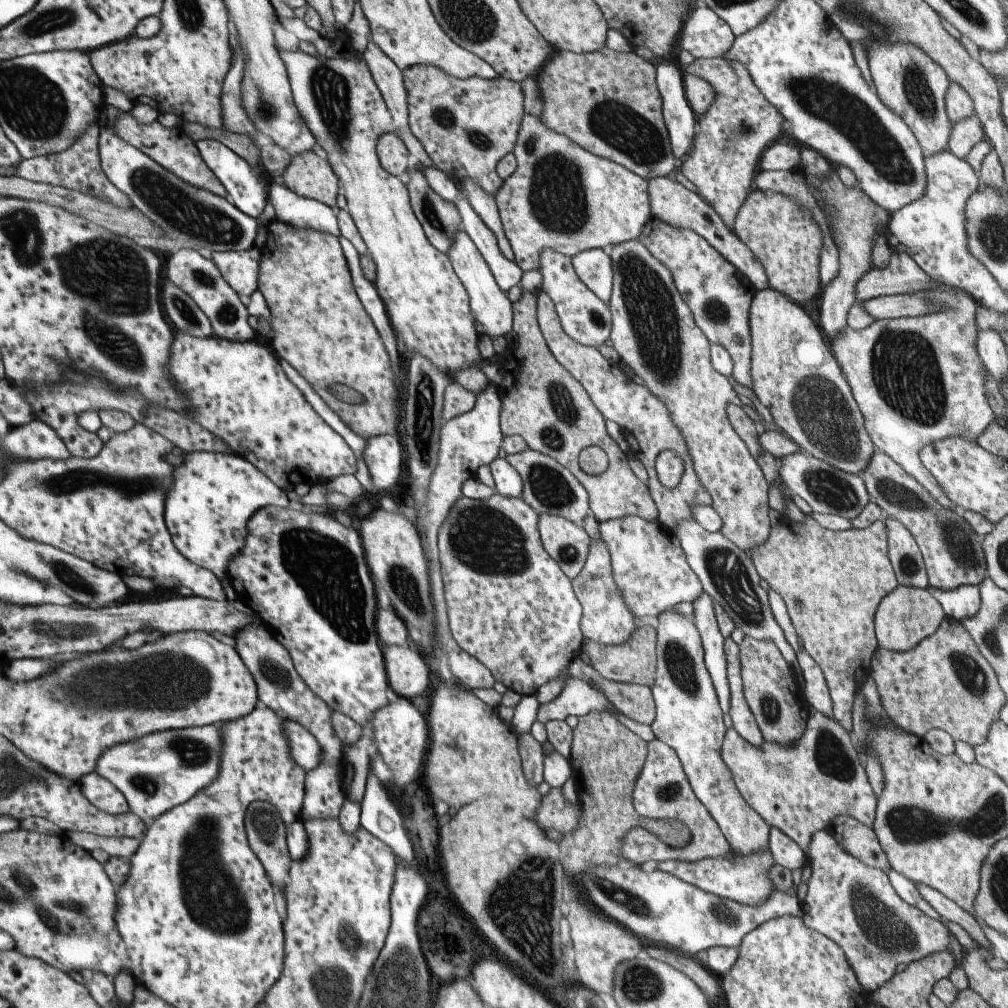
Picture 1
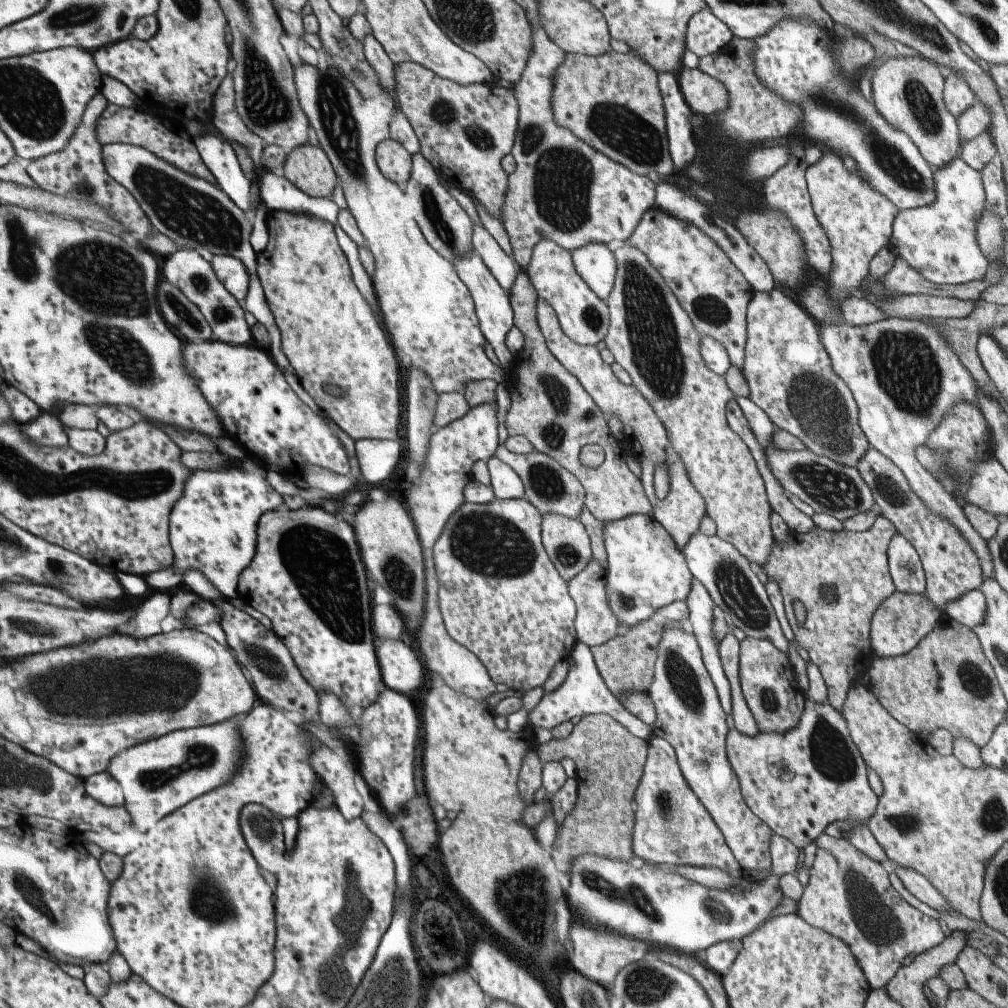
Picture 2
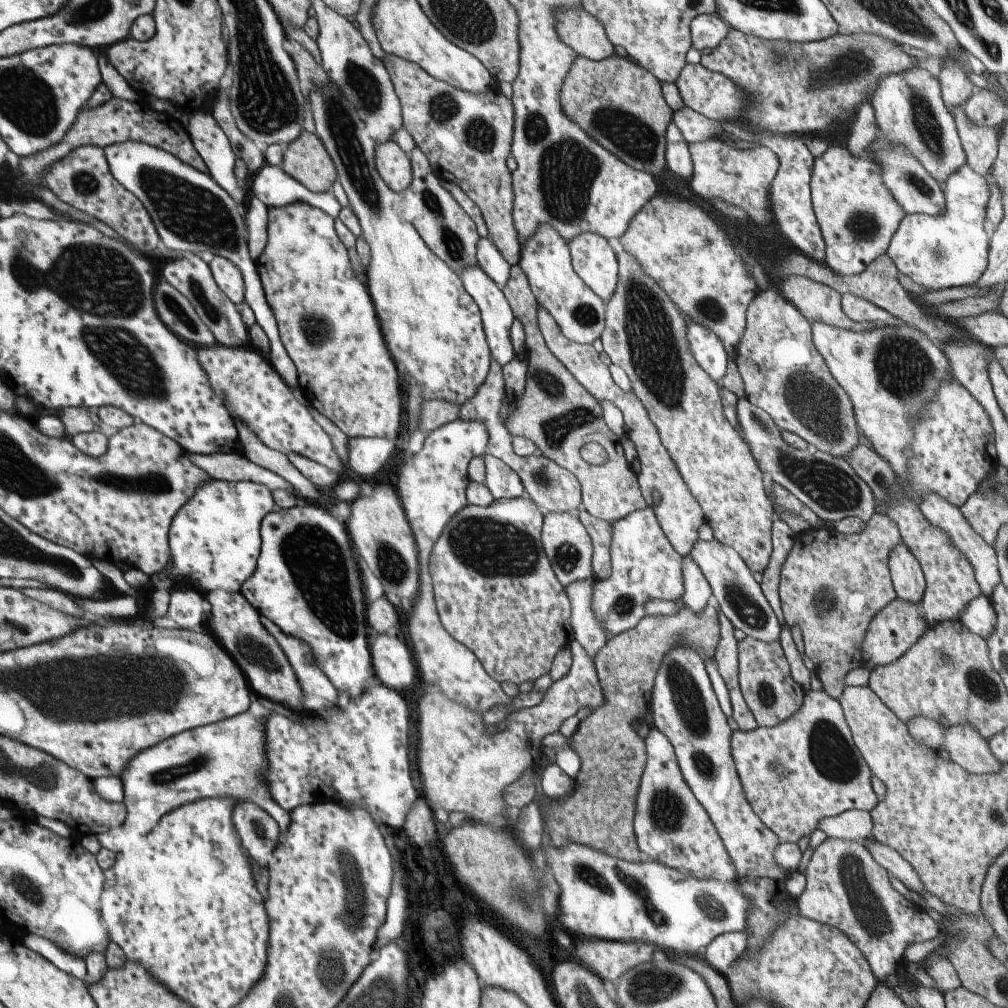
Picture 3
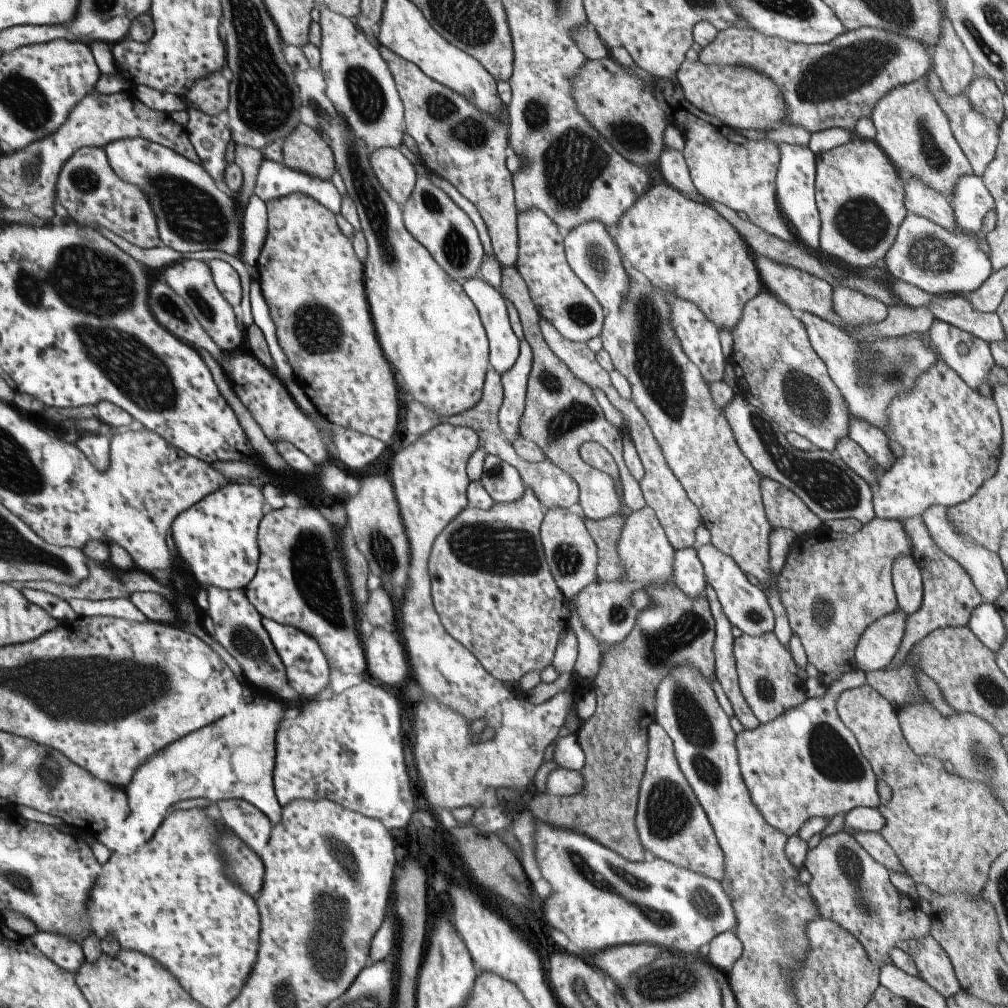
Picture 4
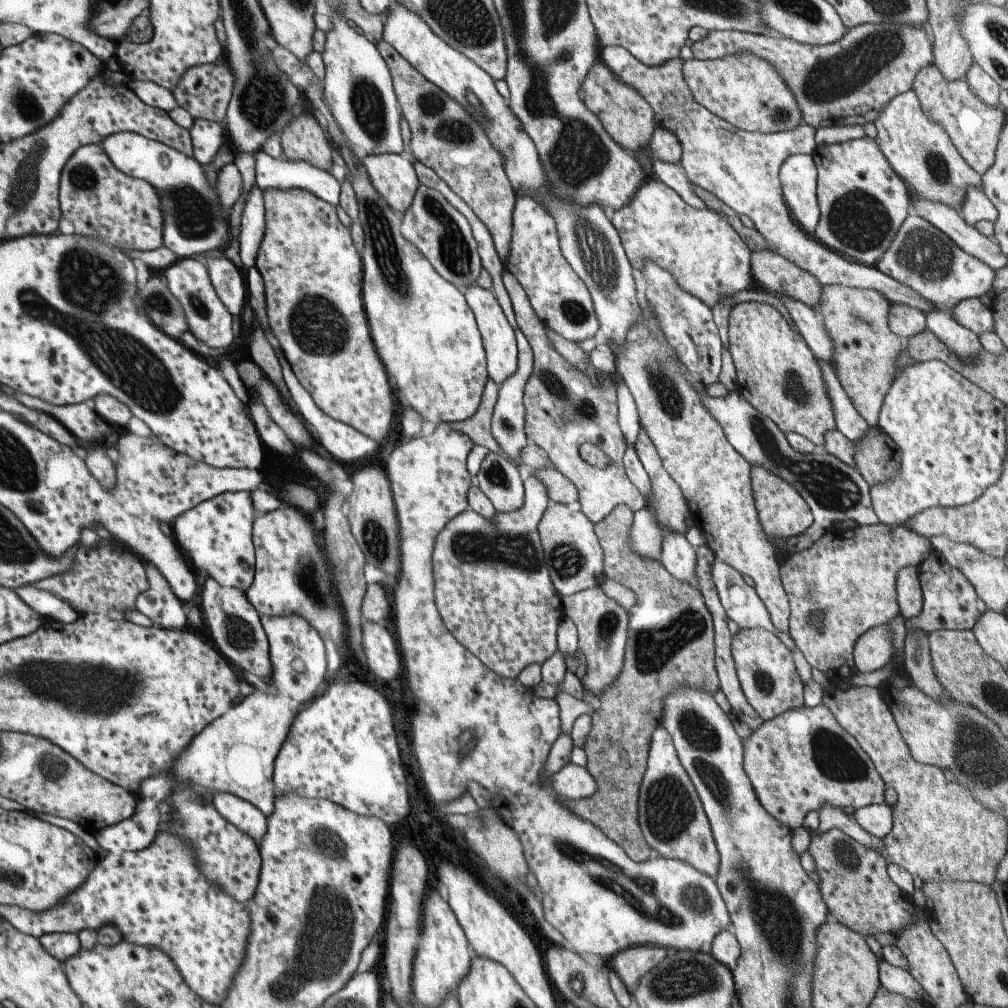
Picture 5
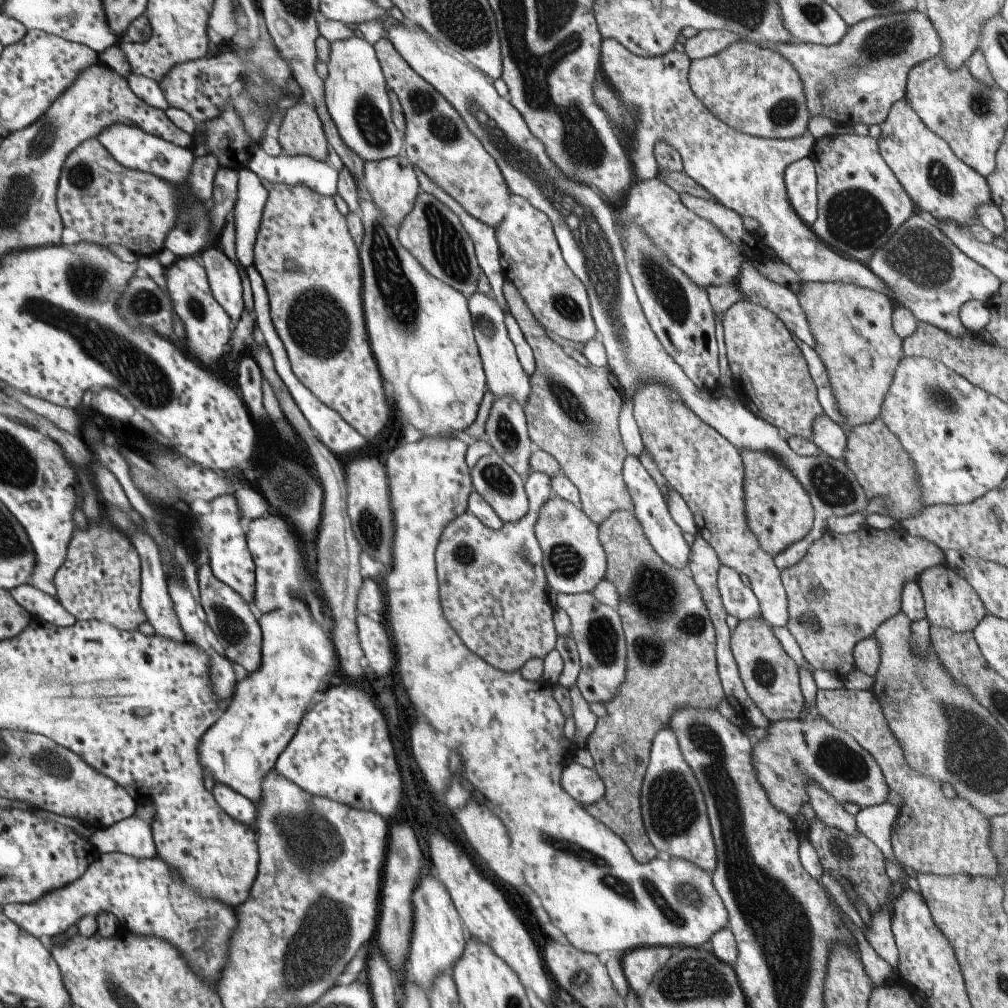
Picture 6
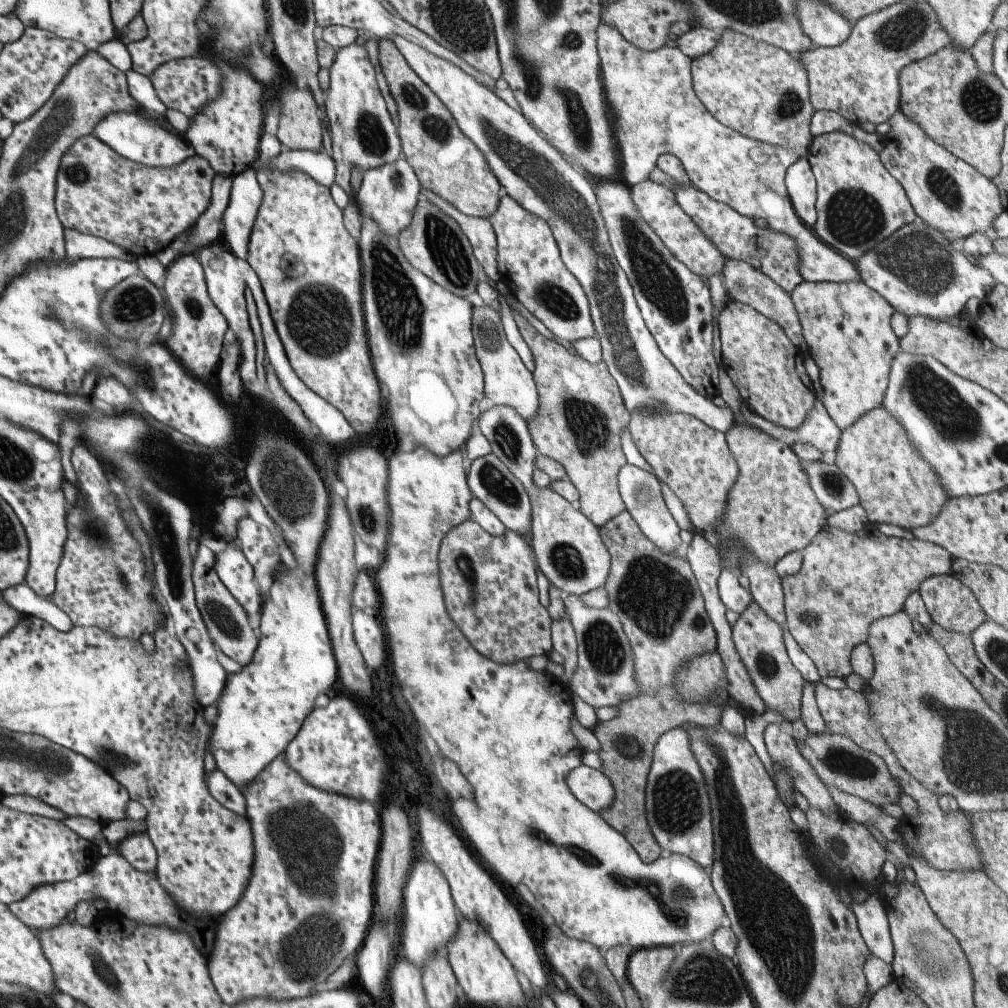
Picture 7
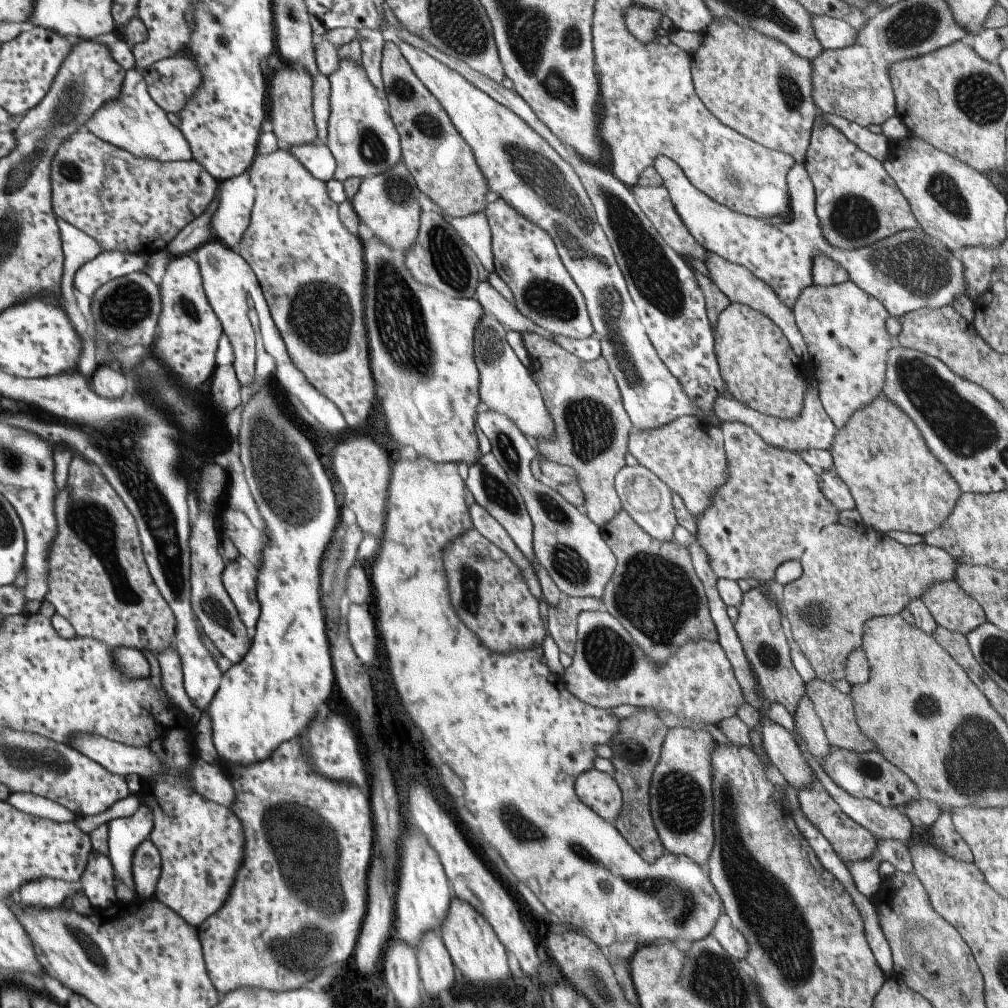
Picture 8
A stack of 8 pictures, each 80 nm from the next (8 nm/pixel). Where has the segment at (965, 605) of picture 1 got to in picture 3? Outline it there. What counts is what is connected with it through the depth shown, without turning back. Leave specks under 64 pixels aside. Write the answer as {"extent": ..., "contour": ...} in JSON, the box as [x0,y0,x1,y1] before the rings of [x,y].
{"extent":[959,594,996,640],"contour":[[[981,594],[971,599],[960,614],[959,622],[985,640],[996,627],[996,614],[990,600]]]}

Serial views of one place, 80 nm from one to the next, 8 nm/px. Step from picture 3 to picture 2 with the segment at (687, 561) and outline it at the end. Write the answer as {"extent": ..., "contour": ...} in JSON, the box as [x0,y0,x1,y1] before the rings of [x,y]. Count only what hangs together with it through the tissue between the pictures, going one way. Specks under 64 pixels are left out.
{"extent":[684,576,730,714],"contour":[[[692,576],[689,592],[684,598],[688,608],[686,624],[691,629],[695,642],[700,648],[702,663],[713,683],[722,711],[730,714],[730,688],[725,678],[721,661],[717,652],[718,643],[712,636],[710,622],[713,602],[707,589]]]}

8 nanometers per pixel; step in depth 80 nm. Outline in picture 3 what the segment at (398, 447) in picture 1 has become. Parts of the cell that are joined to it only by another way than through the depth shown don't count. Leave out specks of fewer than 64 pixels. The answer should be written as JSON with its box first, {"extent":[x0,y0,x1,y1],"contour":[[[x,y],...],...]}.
{"extent":[348,437,393,478],"contour":[[[349,437],[348,464],[359,478],[377,478],[393,456],[393,442],[381,437]]]}

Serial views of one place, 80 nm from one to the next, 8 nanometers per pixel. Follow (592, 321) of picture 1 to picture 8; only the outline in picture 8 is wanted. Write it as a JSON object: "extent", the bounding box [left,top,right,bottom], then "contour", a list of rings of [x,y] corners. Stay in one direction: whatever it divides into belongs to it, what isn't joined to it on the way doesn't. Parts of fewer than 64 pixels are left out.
{"extent":[483,198,594,339],"contour":[[[502,198],[489,199],[483,212],[490,228],[494,271],[511,291],[517,312],[551,335],[572,339],[594,336],[583,295],[565,270],[549,235],[527,222]]]}

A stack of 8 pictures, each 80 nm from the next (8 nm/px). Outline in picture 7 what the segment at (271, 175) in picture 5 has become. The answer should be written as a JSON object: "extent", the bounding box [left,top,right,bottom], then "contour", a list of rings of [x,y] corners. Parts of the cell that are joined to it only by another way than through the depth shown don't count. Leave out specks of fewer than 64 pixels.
{"extent":[253,148,336,188],"contour":[[[285,148],[276,159],[259,158],[253,168],[255,170],[279,169],[280,171],[297,169],[306,172],[312,179],[329,188],[336,182],[336,162],[334,157],[327,155],[325,149],[314,151]]]}

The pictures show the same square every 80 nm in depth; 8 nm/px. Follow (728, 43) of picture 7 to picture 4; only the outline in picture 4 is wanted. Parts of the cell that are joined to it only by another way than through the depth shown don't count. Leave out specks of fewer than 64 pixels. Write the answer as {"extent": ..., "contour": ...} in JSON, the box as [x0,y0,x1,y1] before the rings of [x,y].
{"extent":[675,60,787,131],"contour":[[[684,60],[675,74],[675,80],[691,106],[730,128],[771,131],[787,114],[787,104],[783,102],[779,88],[767,76],[747,66],[703,65],[698,61]]]}

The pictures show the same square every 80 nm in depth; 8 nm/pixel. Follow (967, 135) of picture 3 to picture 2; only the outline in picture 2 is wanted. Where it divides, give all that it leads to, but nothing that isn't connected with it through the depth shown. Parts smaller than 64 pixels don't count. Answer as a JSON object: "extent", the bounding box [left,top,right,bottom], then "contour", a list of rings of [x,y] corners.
{"extent":[959,131,996,173],"contour":[[[981,131],[975,138],[963,141],[959,146],[959,157],[978,173],[991,160],[996,158],[996,148],[990,134]]]}

